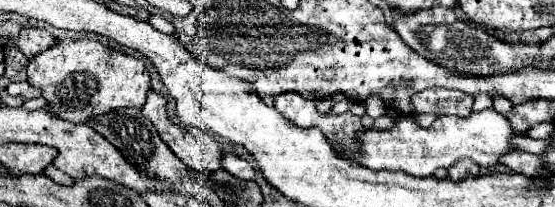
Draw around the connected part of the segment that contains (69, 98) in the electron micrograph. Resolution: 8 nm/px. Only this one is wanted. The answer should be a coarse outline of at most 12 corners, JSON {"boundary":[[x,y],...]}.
{"boundary":[[93,39],[35,55],[51,113],[87,123],[141,107],[141,59]]}

